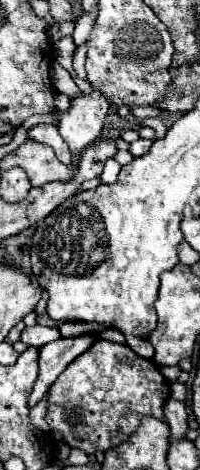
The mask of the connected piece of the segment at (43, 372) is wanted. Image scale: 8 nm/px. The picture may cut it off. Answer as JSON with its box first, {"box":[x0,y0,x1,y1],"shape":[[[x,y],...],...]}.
{"box":[30,333,96,405],"shape":[[[94,333],[78,335],[78,337],[60,337],[40,349],[40,375],[30,395],[30,405],[36,405],[40,397],[48,391],[48,387],[56,381],[56,377],[82,353],[86,353],[96,343]]]}

